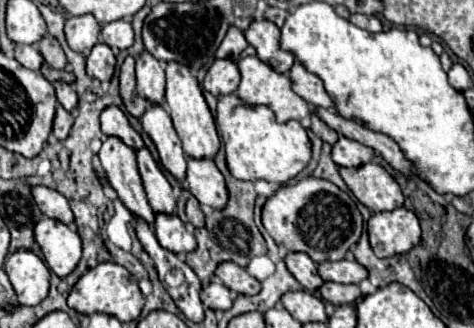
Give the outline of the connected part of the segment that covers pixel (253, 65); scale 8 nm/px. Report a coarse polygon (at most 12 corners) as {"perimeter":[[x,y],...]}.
{"perimeter":[[258,57],[240,59],[238,97],[268,105],[278,123],[310,115],[288,75]]}

